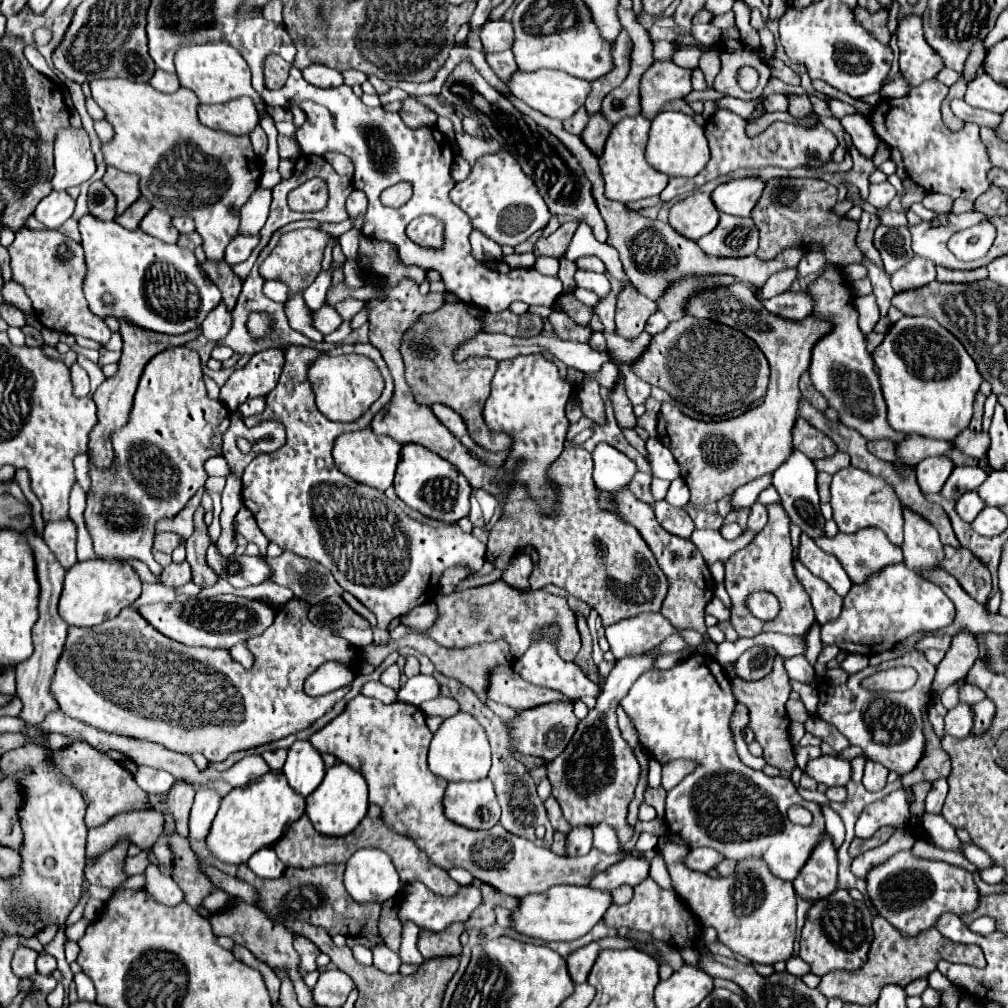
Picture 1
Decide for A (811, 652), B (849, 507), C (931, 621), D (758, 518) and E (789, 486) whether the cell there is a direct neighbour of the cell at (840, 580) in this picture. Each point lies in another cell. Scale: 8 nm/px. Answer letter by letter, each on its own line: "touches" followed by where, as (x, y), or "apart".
A: apart
B: apart
C: touches (848, 591)
D: apart
E: touches (807, 535)

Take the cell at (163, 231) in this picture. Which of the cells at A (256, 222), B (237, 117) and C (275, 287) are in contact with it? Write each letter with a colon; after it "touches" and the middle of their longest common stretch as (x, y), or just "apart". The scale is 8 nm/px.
A: apart
B: apart
C: apart

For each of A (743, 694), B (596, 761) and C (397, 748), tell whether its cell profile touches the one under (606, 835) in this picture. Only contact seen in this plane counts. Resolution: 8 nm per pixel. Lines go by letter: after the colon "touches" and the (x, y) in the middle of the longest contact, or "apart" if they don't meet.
A: apart
B: touches (612, 827)
C: touches (605, 852)

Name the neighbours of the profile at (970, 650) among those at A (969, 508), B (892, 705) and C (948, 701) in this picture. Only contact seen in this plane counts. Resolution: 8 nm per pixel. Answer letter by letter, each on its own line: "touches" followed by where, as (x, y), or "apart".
A: apart
B: touches (933, 681)
C: touches (951, 684)

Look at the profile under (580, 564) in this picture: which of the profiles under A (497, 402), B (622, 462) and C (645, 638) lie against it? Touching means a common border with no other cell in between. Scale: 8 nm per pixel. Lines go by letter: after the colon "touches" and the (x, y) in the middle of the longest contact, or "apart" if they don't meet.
A: touches (550, 485)
B: touches (591, 473)
C: touches (632, 616)

